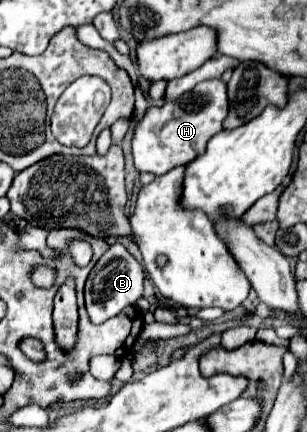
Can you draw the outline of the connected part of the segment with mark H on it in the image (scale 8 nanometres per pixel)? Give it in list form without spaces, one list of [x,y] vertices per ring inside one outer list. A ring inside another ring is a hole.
[[[210,78],[186,92],[186,102],[166,102],[162,108],[148,108],[144,120],[132,138],[132,156],[138,172],[152,172],[156,176],[166,174],[174,166],[188,164],[194,156],[200,156],[210,136],[222,130],[222,122],[228,116],[228,92],[222,78]]]

